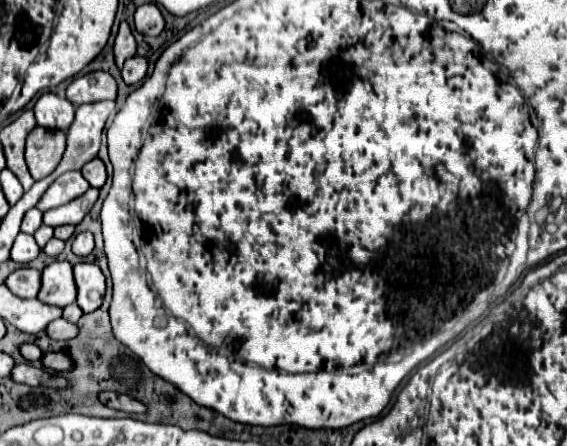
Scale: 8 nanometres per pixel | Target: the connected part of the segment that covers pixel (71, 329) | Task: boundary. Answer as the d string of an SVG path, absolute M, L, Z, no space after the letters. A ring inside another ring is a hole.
M56 319L46 327L46 333L50 339L72 339L78 333L78 327L74 323L68 323L66 319Z

